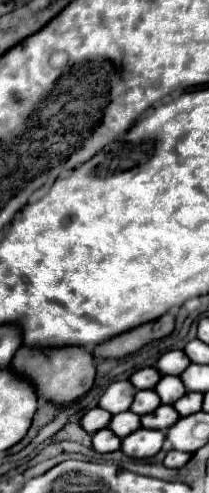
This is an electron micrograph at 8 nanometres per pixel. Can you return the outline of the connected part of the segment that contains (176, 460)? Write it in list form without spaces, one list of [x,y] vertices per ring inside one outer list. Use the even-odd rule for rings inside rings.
[[[169,450],[167,452],[167,456],[165,456],[165,466],[167,468],[181,468],[181,466],[185,466],[187,464],[187,460],[191,458],[191,454],[187,454],[187,452],[179,452],[179,450]]]

